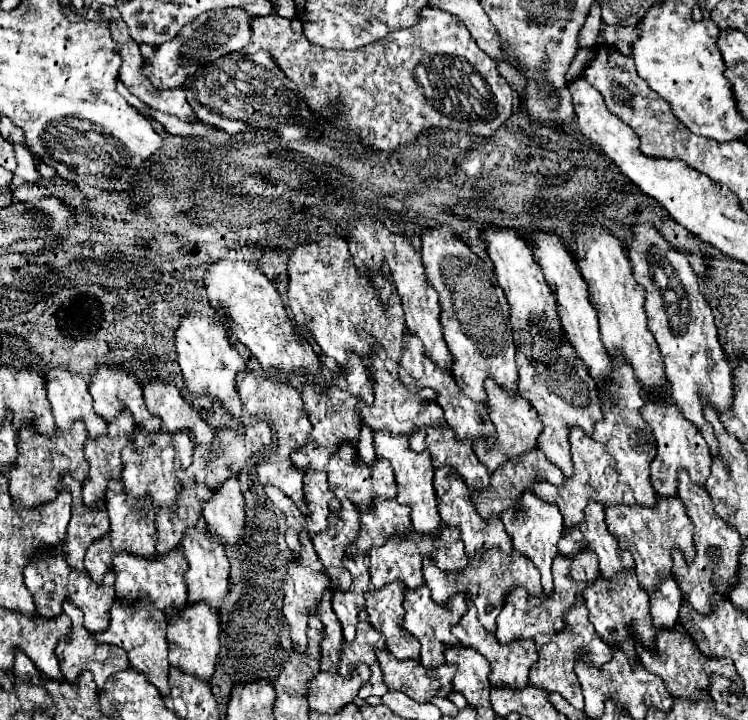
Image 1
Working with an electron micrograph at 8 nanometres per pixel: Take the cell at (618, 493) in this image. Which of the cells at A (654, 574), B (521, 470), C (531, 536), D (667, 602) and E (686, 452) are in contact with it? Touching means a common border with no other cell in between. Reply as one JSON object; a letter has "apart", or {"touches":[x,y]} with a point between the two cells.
{"A":{"touches":[620,504]},"B":{"touches":[549,482]},"C":{"touches":[551,504]},"D":"apart","E":"apart"}

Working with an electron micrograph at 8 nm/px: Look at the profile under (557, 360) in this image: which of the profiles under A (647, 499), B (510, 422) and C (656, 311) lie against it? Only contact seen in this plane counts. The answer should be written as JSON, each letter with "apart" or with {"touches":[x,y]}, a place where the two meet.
{"A":{"touches":[602,413]},"B":{"touches":[537,418]},"C":"apart"}

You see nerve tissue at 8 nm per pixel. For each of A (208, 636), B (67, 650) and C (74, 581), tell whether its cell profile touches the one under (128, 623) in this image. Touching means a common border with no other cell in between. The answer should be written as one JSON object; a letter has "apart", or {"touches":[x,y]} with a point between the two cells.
{"A":{"touches":[167,640]},"B":{"touches":[98,640]},"C":{"touches":[108,619]}}

